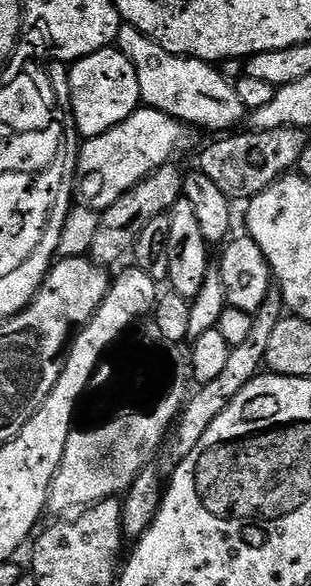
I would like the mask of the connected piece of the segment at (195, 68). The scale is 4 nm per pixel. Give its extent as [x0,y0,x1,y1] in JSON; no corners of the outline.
[115,24,247,131]

